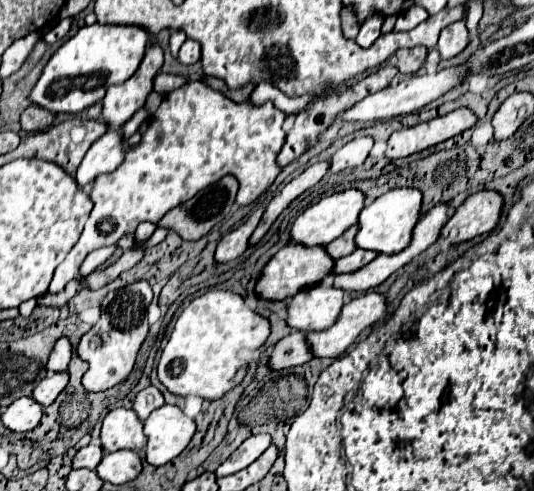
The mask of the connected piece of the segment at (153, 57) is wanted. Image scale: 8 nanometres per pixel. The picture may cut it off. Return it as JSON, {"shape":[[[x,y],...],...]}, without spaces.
{"shape":[[[153,44],[147,48],[145,58],[139,70],[123,84],[109,86],[103,98],[103,112],[101,118],[109,130],[119,130],[137,110],[143,108],[147,94],[153,88],[153,78],[163,64],[163,50],[161,46]]]}

